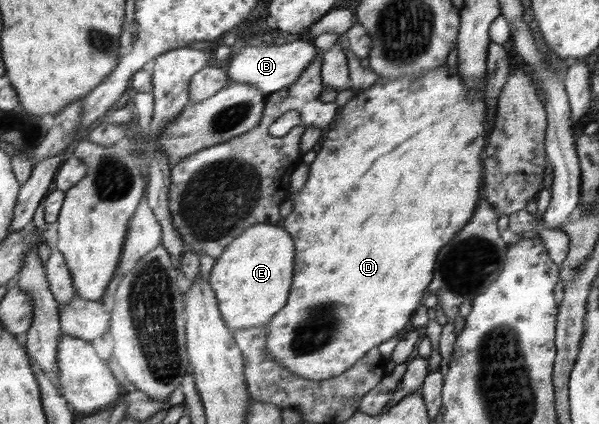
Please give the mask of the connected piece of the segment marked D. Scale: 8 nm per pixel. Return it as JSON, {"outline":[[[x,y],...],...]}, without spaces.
{"outline":[[[441,65],[433,69],[419,79],[413,75],[403,77],[401,81],[389,81],[389,79],[379,79],[371,89],[365,93],[359,93],[353,97],[347,105],[343,106],[341,117],[338,117],[339,129],[335,123],[335,129],[327,131],[325,141],[320,143],[321,153],[317,153],[315,161],[308,165],[309,179],[303,185],[299,193],[289,193],[288,200],[293,204],[293,209],[289,216],[282,221],[282,226],[289,229],[292,235],[293,245],[295,245],[295,269],[293,269],[293,283],[289,291],[289,299],[285,307],[273,315],[269,325],[265,327],[269,331],[267,357],[283,363],[293,375],[305,377],[305,379],[325,380],[331,377],[340,376],[345,373],[353,364],[359,363],[364,355],[377,348],[383,341],[395,337],[405,325],[411,321],[411,315],[415,309],[421,305],[425,287],[433,280],[433,270],[439,251],[451,240],[459,230],[463,228],[473,216],[479,194],[479,183],[481,183],[481,159],[479,153],[483,145],[487,145],[485,135],[485,86],[477,87],[475,93],[469,93],[465,87],[465,79],[461,79],[459,73],[454,74],[449,65]]]}

